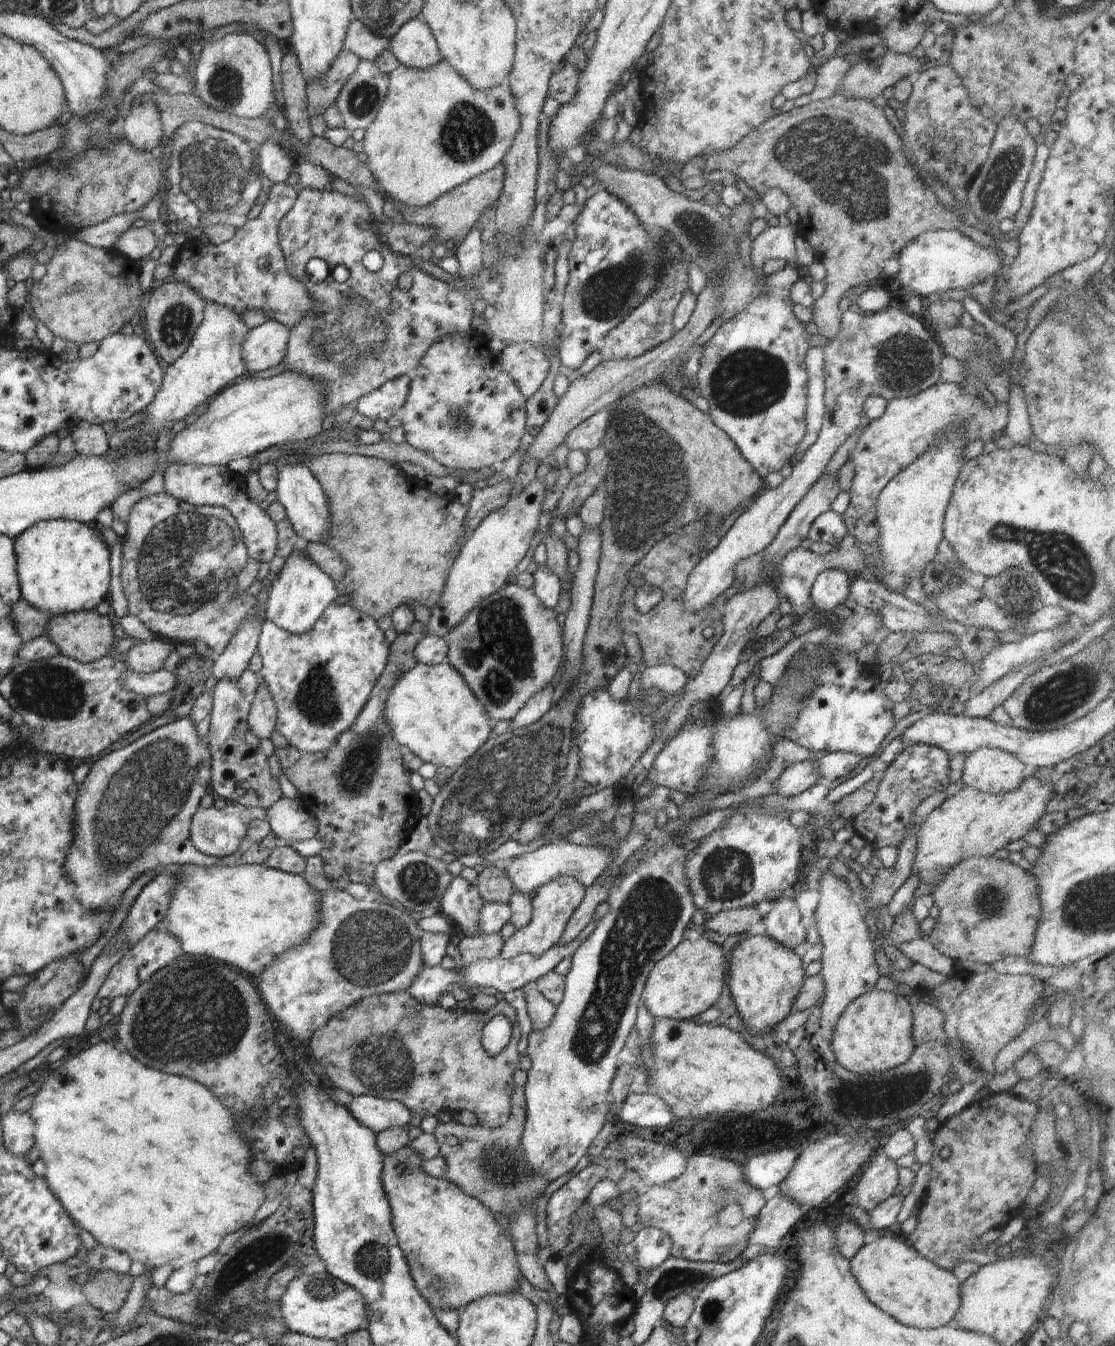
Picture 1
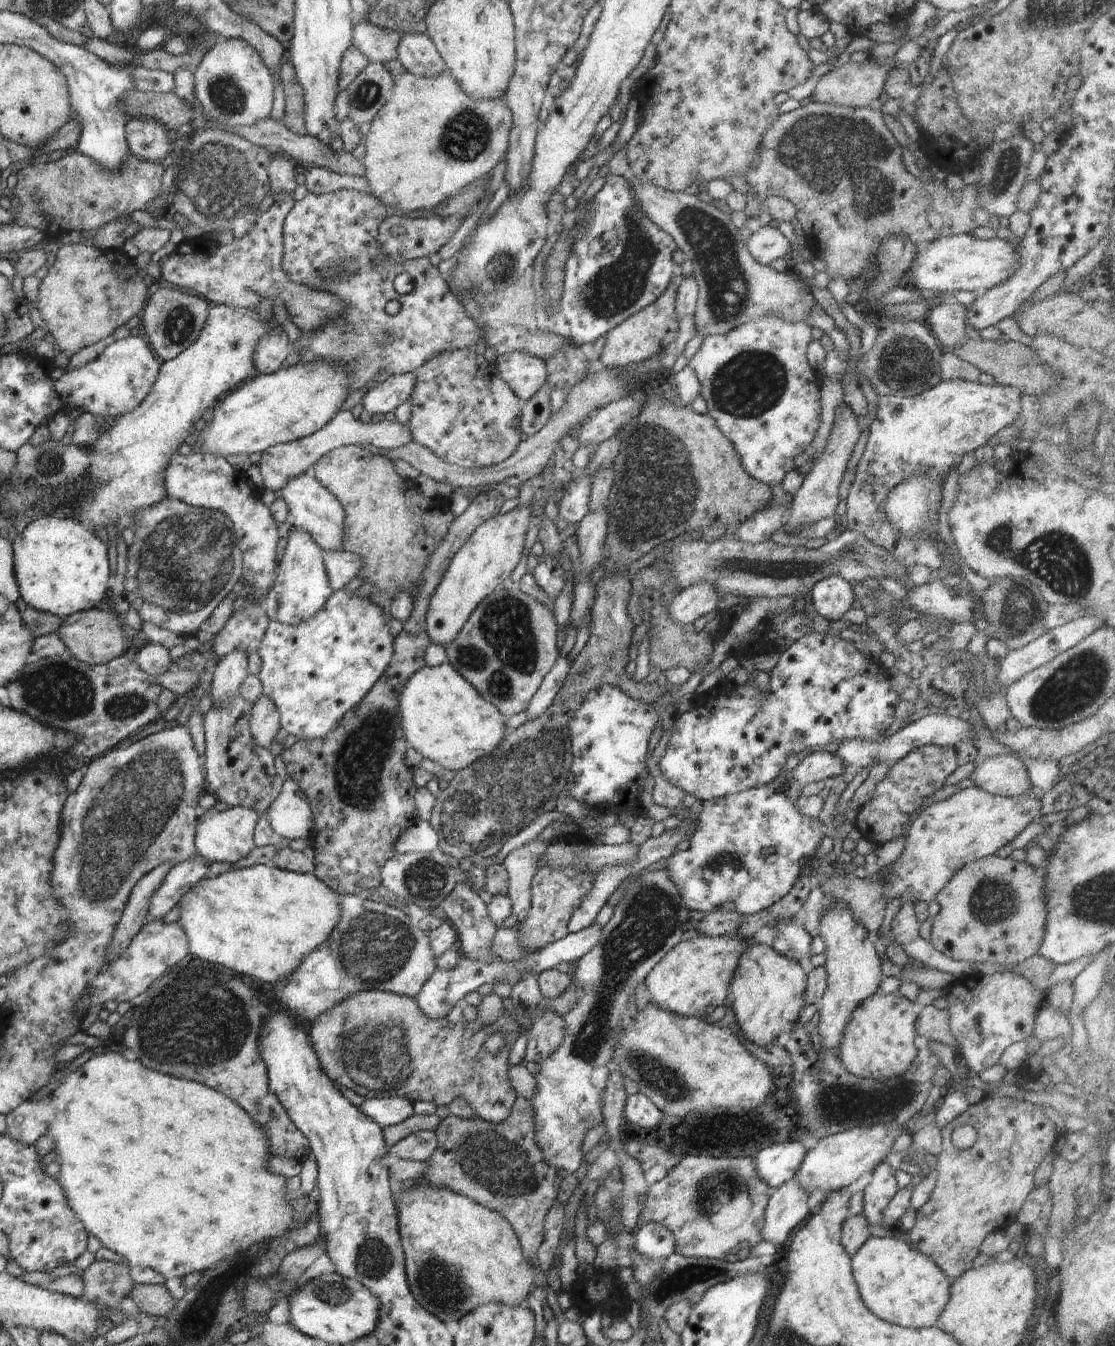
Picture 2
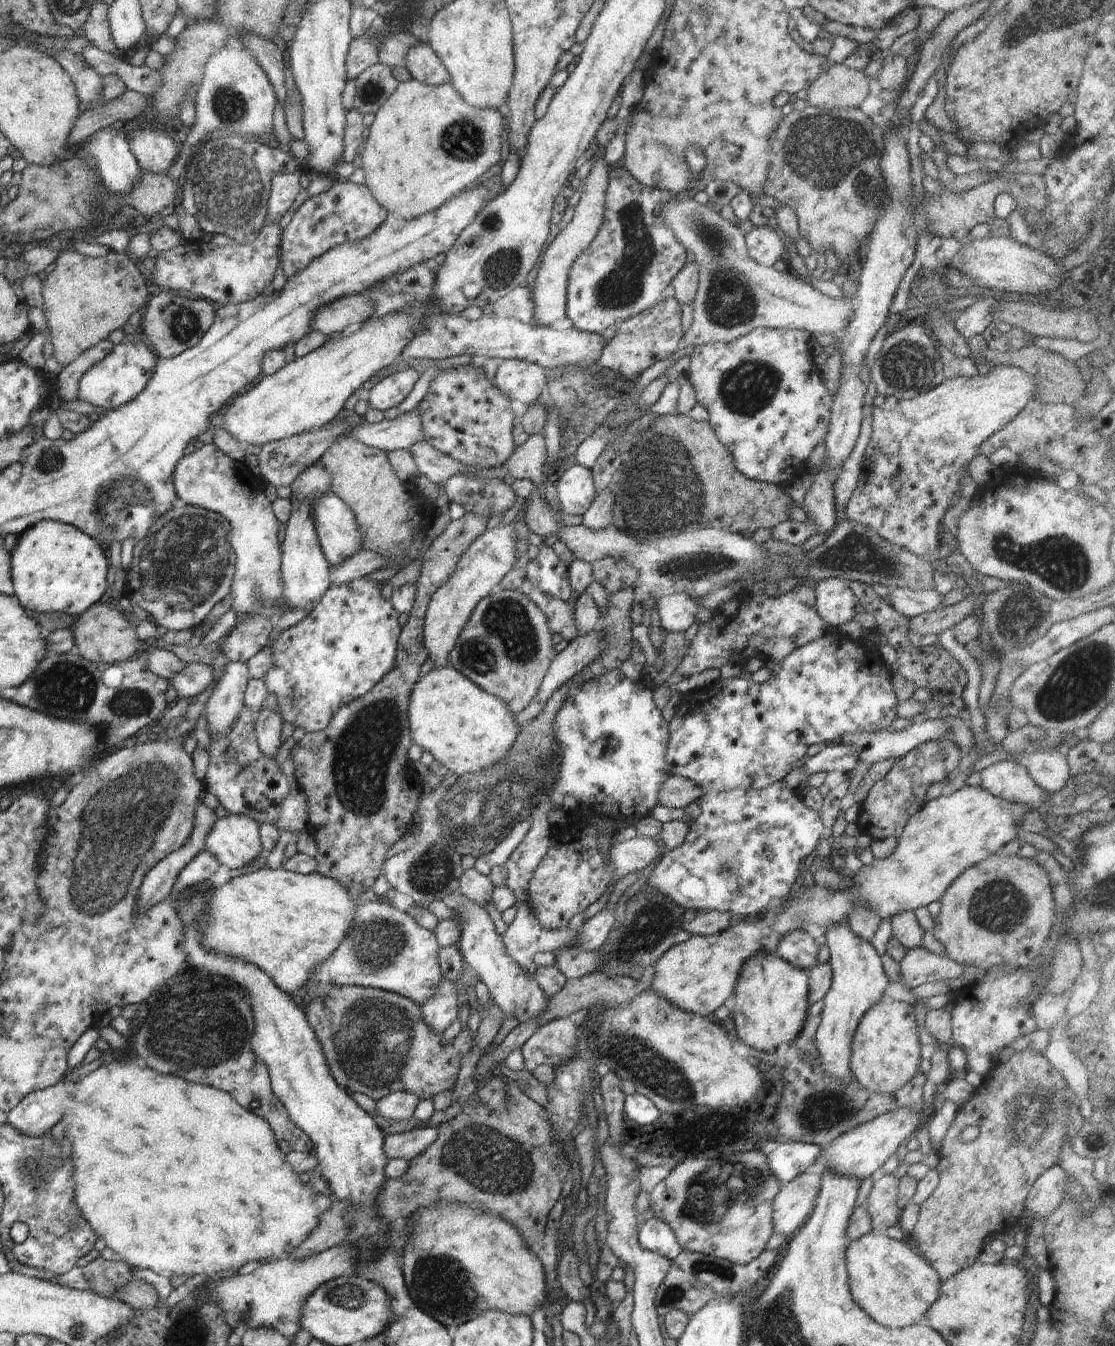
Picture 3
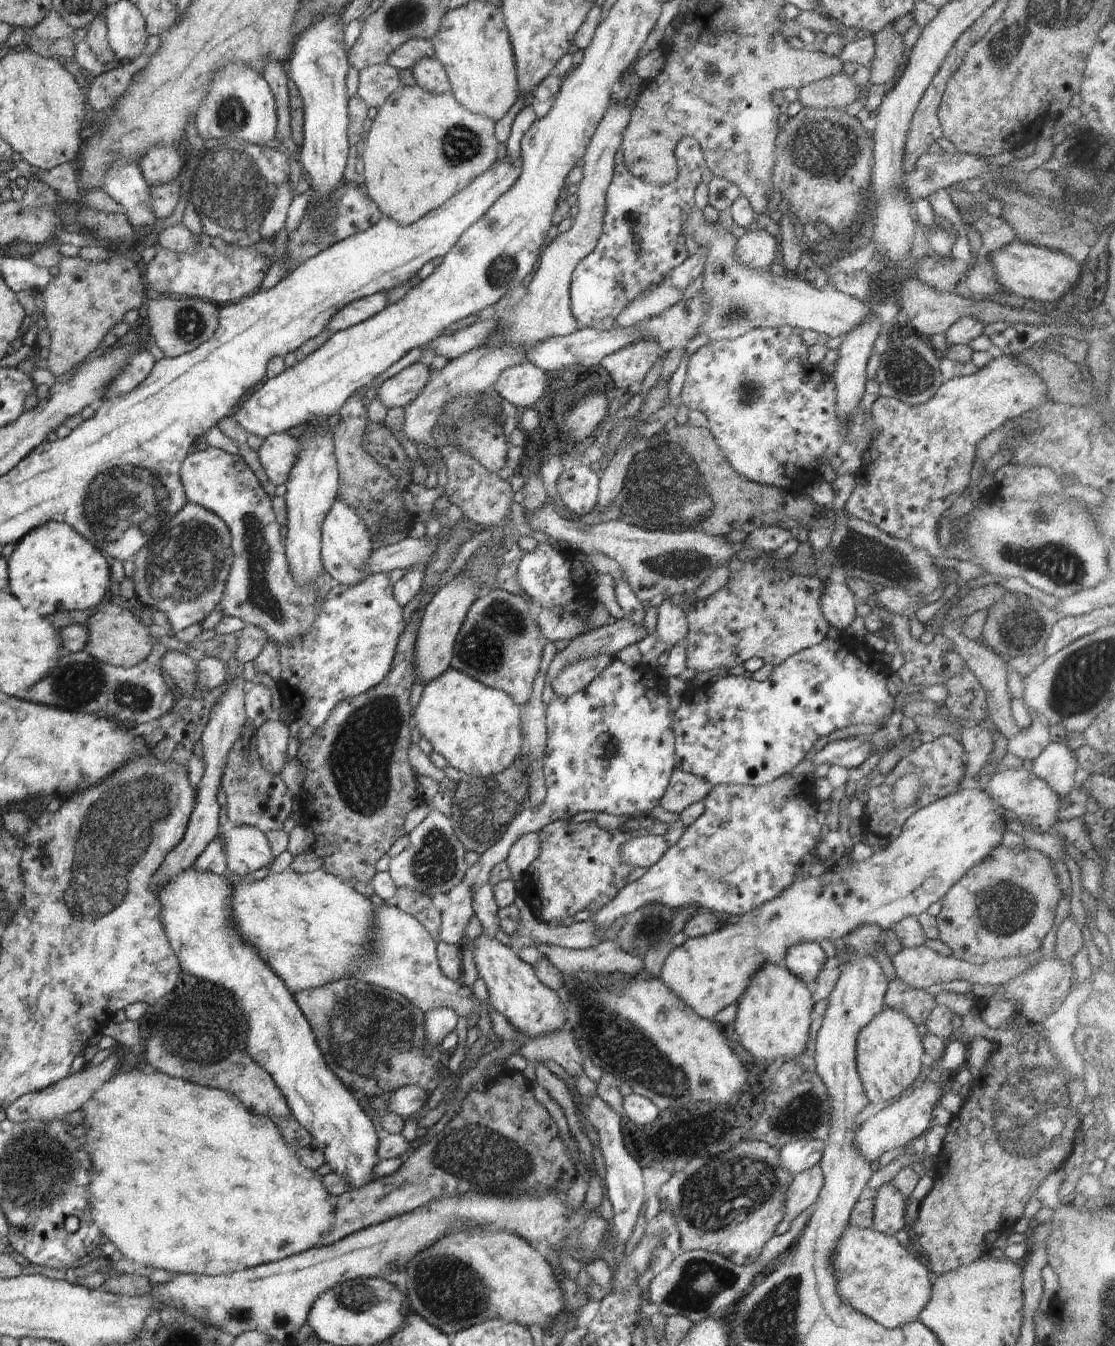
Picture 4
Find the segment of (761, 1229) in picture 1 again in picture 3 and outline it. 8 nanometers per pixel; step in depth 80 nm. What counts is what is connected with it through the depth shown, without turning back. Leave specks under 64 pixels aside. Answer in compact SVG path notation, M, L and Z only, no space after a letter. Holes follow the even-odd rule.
M805 1174L798 1176L795 1180L788 1182L786 1184L781 1184L780 1192L776 1194L774 1201L772 1202L772 1226L774 1226L774 1233L785 1236L785 1241L787 1236L790 1236L801 1228L804 1222L808 1218L809 1212L812 1213L814 1209L814 1198L818 1194L818 1186L821 1184L820 1178L816 1174Z

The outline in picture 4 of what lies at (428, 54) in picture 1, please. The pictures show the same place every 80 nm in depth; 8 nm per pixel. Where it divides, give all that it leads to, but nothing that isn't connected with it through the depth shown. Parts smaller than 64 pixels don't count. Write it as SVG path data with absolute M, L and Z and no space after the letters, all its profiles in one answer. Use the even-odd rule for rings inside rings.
M424 56L416 60L411 72L414 74L417 86L432 94L451 92L448 76L435 56Z

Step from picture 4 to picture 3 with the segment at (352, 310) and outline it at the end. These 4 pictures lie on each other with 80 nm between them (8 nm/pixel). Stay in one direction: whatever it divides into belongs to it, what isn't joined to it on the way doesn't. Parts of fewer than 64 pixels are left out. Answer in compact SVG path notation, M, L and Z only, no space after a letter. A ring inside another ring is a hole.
M362 294L332 300L314 312L312 331L320 332L326 336L343 333L356 324L367 322L374 314L372 306L374 304Z

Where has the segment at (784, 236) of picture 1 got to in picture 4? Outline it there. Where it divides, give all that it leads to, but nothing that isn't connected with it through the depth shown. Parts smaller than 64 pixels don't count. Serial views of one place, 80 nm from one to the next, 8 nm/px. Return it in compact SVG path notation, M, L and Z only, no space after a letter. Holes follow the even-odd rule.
M763 229L745 233L738 238L736 248L736 258L752 268L770 268L780 258L776 238Z

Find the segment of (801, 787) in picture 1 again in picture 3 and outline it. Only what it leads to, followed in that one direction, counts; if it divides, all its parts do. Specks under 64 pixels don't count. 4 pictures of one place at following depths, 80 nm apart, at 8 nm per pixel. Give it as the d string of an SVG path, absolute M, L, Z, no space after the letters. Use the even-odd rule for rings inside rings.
M830 743L825 745L816 756L806 758L803 769L808 778L820 772L826 775L835 770L851 775L858 761L854 750L846 748L842 743L836 745Z

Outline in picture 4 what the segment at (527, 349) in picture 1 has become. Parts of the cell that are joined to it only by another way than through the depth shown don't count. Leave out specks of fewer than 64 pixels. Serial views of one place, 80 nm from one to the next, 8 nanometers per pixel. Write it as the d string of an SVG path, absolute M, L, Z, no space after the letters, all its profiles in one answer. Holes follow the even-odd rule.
M522 362L500 372L491 391L510 409L535 407L546 390L546 374L532 362Z

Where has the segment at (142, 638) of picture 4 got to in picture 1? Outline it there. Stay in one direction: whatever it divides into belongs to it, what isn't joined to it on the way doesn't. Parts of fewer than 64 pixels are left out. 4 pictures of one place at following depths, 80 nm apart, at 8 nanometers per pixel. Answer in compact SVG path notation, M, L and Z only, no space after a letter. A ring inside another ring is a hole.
M81 611L60 615L50 614L44 636L58 646L60 655L80 663L90 663L113 655L113 649L118 640L115 630L116 627L107 616L100 616L96 611Z

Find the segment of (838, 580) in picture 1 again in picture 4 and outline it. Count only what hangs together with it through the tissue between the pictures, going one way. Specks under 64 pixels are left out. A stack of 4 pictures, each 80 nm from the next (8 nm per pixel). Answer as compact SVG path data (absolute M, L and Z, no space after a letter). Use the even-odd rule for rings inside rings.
M828 579L823 584L822 597L820 598L820 612L827 621L828 626L834 626L840 632L856 618L856 607L859 601L846 584L838 584Z

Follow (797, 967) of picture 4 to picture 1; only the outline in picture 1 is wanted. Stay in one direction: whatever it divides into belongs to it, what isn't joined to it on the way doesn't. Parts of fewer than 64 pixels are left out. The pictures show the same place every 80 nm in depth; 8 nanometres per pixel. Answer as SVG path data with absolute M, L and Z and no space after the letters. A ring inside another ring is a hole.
M794 889L784 890L778 898L770 900L772 908L763 922L766 925L766 935L788 950L802 953L809 945L808 934L801 925L801 915L797 907Z

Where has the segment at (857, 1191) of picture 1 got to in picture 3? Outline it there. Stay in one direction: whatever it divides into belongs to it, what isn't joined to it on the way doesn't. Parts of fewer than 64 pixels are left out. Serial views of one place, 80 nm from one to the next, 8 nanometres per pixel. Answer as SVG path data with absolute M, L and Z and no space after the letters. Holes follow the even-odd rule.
M880 1172L874 1178L870 1194L863 1207L876 1234L886 1232L890 1226L900 1224L900 1213L896 1206L898 1188L899 1179L893 1173Z

